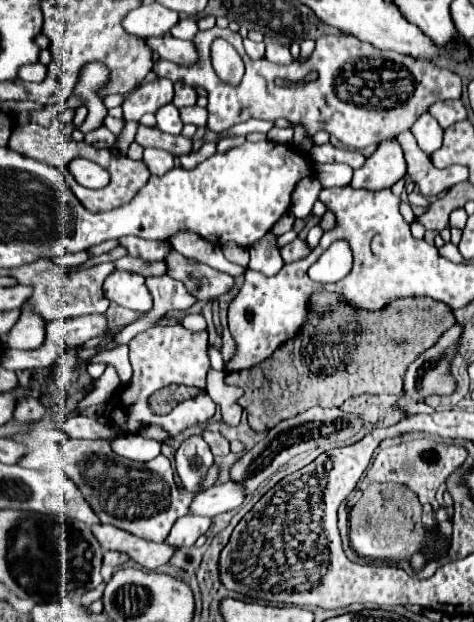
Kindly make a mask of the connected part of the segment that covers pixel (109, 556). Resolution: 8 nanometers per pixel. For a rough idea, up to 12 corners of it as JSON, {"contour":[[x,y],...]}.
{"contour":[[105,552],[103,564],[123,566],[129,556],[123,552]]}

